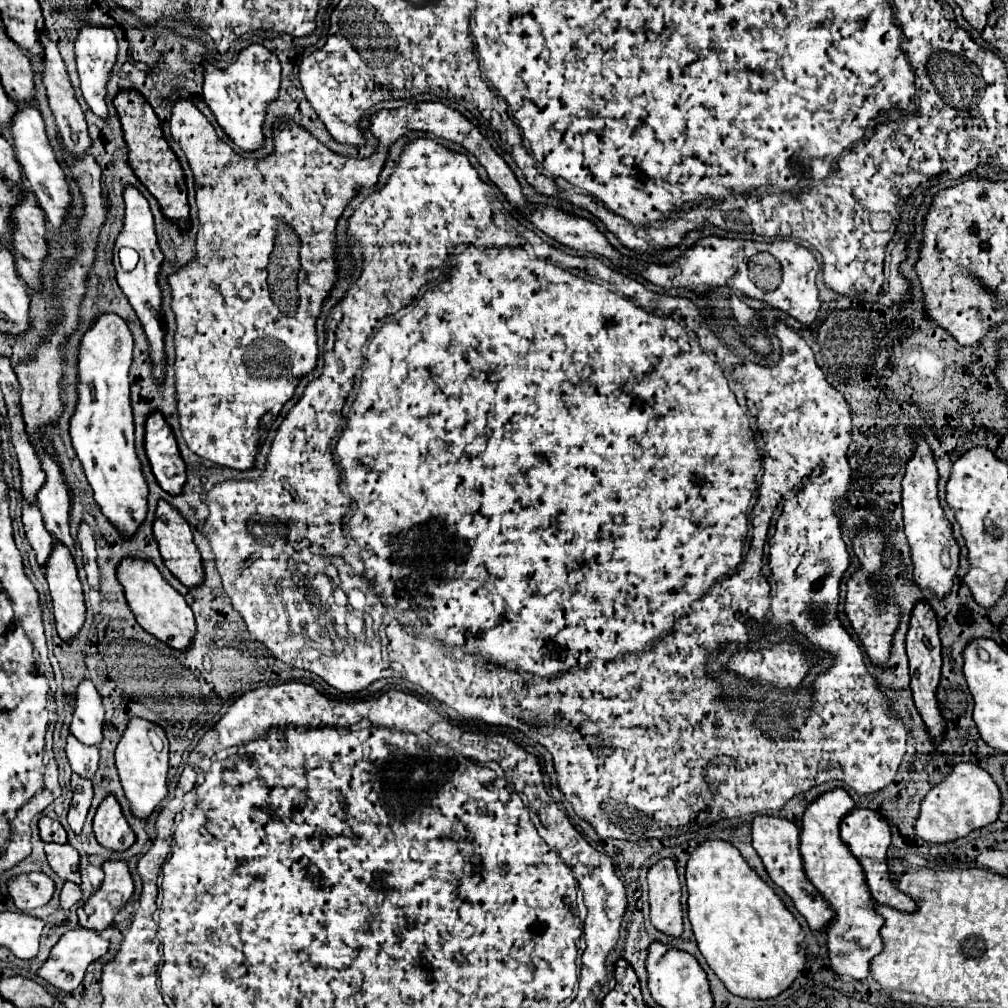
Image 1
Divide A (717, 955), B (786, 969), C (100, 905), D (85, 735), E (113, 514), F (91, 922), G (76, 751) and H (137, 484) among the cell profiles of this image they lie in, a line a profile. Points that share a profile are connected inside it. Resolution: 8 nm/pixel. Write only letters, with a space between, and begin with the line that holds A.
A B
C F
D
E H
G

